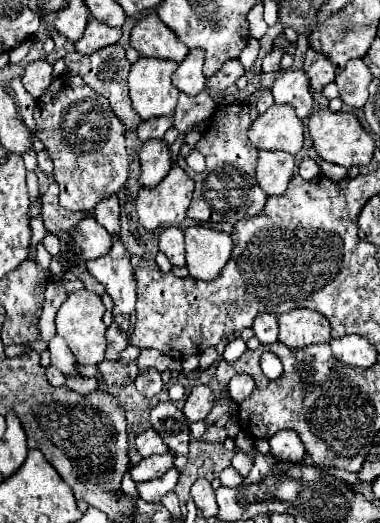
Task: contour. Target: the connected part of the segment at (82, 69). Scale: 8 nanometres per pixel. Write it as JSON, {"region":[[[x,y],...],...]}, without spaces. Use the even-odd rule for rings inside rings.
{"region":[[[112,45],[112,47],[104,47],[104,49],[98,49],[96,53],[92,55],[80,55],[78,51],[74,53],[68,53],[66,57],[66,71],[74,73],[74,75],[80,75],[84,79],[86,85],[90,85],[96,93],[104,95],[108,101],[110,101],[110,107],[112,111],[122,119],[122,123],[128,127],[128,129],[136,129],[138,123],[140,123],[140,117],[138,113],[132,109],[132,101],[130,101],[130,95],[128,95],[128,71],[130,71],[130,61],[126,59],[124,55],[124,47],[122,45]]]}

